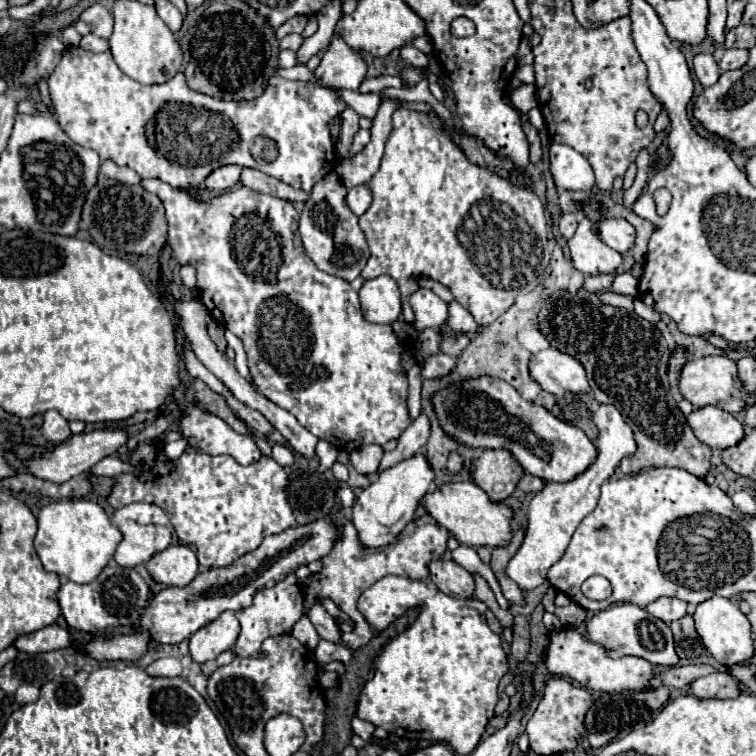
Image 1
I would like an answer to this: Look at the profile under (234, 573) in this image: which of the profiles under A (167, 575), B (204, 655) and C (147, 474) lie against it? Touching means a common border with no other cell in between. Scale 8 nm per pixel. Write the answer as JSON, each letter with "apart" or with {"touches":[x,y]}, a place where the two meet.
{"A":{"touches":[186,584]},"B":{"touches":[211,621]},"C":{"touches":[250,550]}}

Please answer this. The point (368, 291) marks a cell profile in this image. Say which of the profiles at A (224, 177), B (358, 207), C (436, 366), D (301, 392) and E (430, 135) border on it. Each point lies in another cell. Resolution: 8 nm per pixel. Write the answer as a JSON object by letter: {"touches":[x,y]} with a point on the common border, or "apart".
{"A":"apart","B":"apart","C":"apart","D":{"touches":[363,315]},"E":{"touches":[391,278]}}

